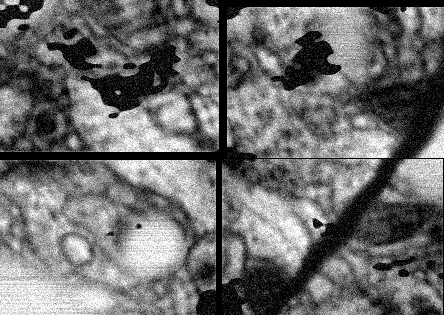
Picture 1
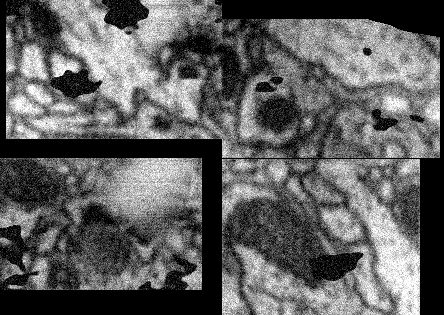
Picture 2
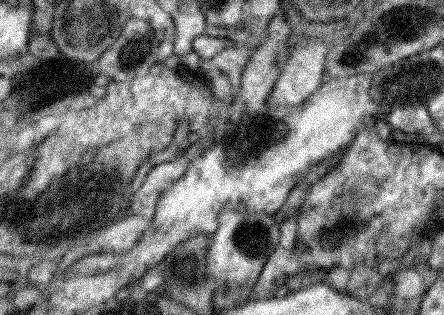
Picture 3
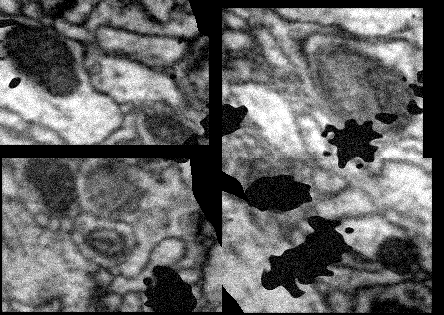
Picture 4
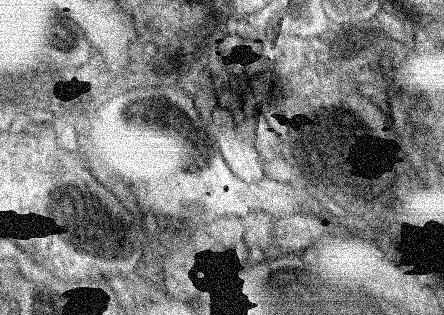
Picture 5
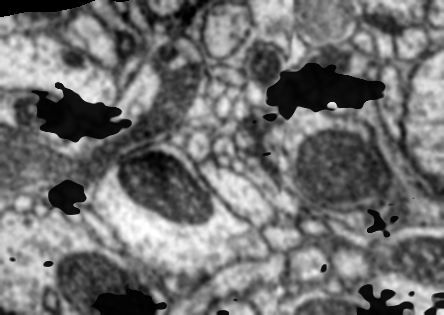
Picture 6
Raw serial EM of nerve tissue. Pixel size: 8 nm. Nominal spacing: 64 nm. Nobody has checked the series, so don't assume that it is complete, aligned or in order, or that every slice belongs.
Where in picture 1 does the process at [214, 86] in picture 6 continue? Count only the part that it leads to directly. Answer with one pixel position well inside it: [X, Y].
[209, 40]

